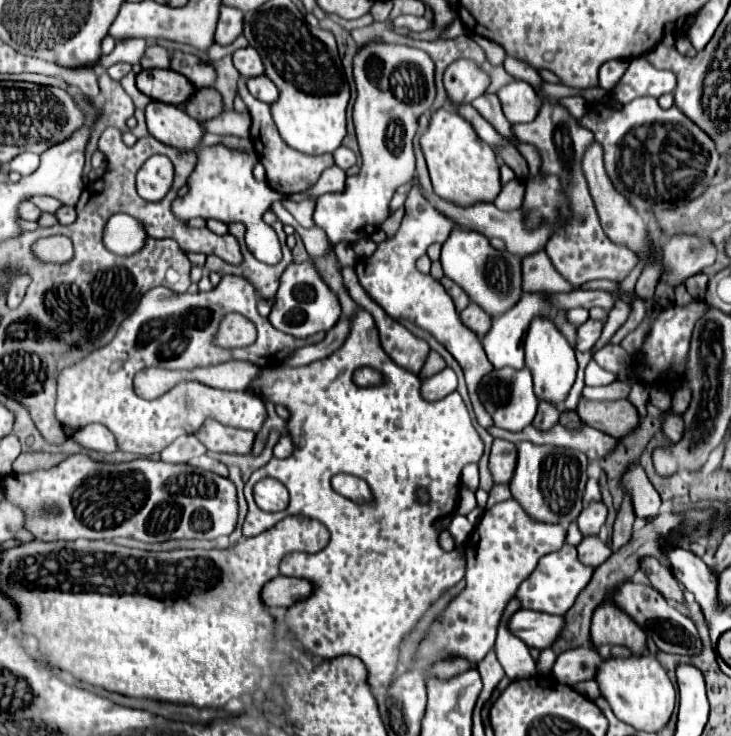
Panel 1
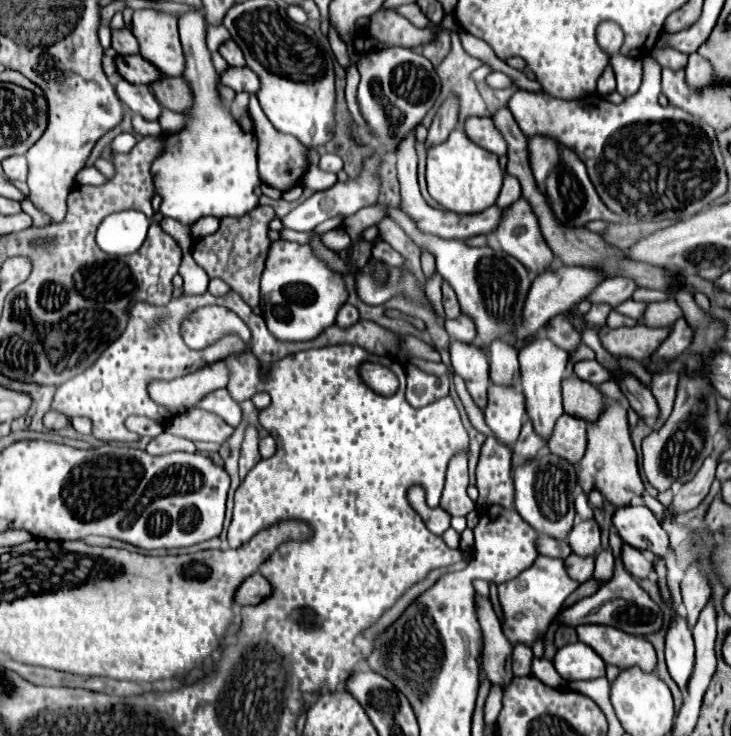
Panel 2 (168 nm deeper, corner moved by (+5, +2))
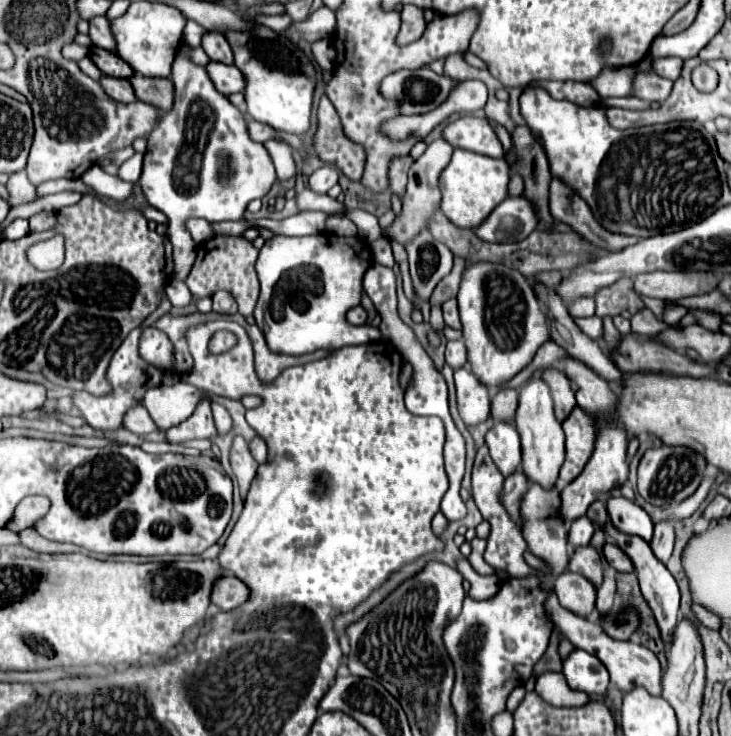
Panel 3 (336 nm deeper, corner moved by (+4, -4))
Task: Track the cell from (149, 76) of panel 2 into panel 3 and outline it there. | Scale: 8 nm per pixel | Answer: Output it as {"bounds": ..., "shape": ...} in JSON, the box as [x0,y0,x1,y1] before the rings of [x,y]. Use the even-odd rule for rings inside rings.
{"bounds":[91,49,135,79],"shape":[[[91,49],[91,57],[95,61],[95,65],[109,77],[117,77],[117,79],[131,79],[135,75],[135,71],[121,61],[121,57],[117,57],[117,53],[105,51],[105,49]]]}

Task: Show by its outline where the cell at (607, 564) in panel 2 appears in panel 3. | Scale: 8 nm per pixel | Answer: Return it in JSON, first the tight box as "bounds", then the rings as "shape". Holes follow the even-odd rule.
{"bounds":[595,577,615,613],"shape":[[[605,577],[603,583],[597,589],[597,601],[595,601],[595,609],[599,613],[609,613],[609,609],[613,607],[613,595],[615,595],[615,579]]]}

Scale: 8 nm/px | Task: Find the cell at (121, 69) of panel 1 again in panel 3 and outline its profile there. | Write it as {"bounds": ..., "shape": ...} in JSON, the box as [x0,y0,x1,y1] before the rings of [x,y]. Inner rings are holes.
{"bounds":[79,57,103,81],"shape":[[[83,57],[83,59],[79,61],[79,67],[81,67],[83,73],[87,73],[89,77],[93,77],[95,81],[99,81],[99,77],[103,77],[103,73],[97,69],[97,65],[93,63],[91,57]]]}

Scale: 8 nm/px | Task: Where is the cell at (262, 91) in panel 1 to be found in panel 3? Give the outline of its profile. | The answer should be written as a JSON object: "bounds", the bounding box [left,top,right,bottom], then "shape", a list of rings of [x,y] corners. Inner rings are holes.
{"bounds":[207,63,245,95],"shape":[[[209,63],[207,73],[211,81],[215,83],[217,91],[223,95],[233,95],[245,91],[245,77],[235,65],[223,65],[223,63]]]}

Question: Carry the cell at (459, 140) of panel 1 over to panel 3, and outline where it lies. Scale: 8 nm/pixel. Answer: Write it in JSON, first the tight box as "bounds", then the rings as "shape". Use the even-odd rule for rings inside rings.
{"bounds":[439,149,509,229],"shape":[[[455,149],[449,165],[439,177],[441,211],[455,225],[475,229],[507,197],[507,169],[509,165],[505,159],[489,159],[485,155],[469,153],[465,149]]]}

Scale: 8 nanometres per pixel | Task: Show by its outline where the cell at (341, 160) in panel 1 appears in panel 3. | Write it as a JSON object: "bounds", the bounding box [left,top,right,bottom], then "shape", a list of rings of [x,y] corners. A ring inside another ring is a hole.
{"bounds":[309,165,339,193],"shape":[[[323,165],[309,175],[309,187],[315,193],[327,193],[339,179],[339,171],[333,165]]]}

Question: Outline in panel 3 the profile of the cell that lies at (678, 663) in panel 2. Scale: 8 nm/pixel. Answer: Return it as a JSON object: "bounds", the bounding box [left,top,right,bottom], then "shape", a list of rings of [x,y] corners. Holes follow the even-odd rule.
{"bounds":[605,523,679,647],"shape":[[[611,523],[605,525],[605,533],[611,535],[615,539],[615,543],[629,555],[629,559],[633,561],[635,565],[635,571],[639,575],[639,585],[641,585],[641,593],[643,597],[647,599],[649,607],[653,609],[653,615],[657,619],[657,625],[659,625],[659,631],[661,631],[661,639],[665,641],[665,645],[669,647],[671,645],[671,639],[673,639],[673,633],[675,633],[675,627],[679,623],[679,587],[673,579],[673,575],[669,573],[669,569],[657,561],[657,557],[653,557],[653,551],[649,547],[649,543],[645,543],[641,537],[633,537],[633,535],[625,535],[621,531],[617,531]]]}

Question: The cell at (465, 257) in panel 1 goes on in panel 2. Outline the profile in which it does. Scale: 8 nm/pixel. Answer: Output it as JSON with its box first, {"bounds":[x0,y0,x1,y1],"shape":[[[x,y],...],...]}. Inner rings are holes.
{"bounds":[387,208,534,353],"shape":[[[389,208],[387,216],[401,225],[416,245],[426,247],[436,257],[438,273],[456,291],[462,313],[468,315],[476,325],[482,351],[488,353],[490,343],[496,339],[506,341],[514,349],[522,349],[528,343],[532,343],[534,335],[526,339],[518,339],[514,335],[516,325],[520,325],[522,321],[524,301],[532,285],[530,273],[518,259],[514,259],[512,255],[500,253],[496,249],[490,249],[490,247],[466,247],[462,241],[456,241],[456,239],[440,239],[440,237],[422,233],[400,208]]]}

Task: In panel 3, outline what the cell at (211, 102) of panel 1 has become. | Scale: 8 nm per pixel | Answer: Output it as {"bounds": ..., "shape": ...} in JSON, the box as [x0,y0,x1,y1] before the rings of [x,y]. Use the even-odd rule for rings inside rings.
{"bounds":[129,75,175,111],"shape":[[[133,75],[129,81],[133,83],[139,101],[145,101],[161,111],[169,111],[173,107],[175,93],[171,79],[151,79],[151,77]]]}

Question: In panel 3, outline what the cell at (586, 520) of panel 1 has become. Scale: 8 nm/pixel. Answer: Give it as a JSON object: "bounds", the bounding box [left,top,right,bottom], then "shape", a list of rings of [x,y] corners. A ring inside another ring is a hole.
{"bounds":[569,545,603,587],"shape":[[[583,545],[573,549],[569,559],[569,571],[587,577],[595,587],[599,587],[603,581],[603,565],[597,549],[593,545]]]}

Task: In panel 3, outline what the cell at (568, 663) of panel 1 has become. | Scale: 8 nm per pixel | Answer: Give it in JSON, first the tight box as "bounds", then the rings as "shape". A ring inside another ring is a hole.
{"bounds":[563,649,609,693],"shape":[[[575,649],[563,661],[563,675],[567,685],[585,693],[605,693],[609,685],[609,673],[605,665],[591,653]]]}

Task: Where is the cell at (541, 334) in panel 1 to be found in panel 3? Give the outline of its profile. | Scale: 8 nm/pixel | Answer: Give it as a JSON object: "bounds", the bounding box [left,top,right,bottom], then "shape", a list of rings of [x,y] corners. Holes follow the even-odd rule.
{"bounds":[515,375,565,487],"shape":[[[533,375],[519,393],[519,407],[515,417],[515,427],[521,435],[523,449],[523,471],[531,483],[553,487],[559,475],[559,467],[565,461],[565,435],[561,423],[555,417],[553,397],[549,385],[541,375]]]}

